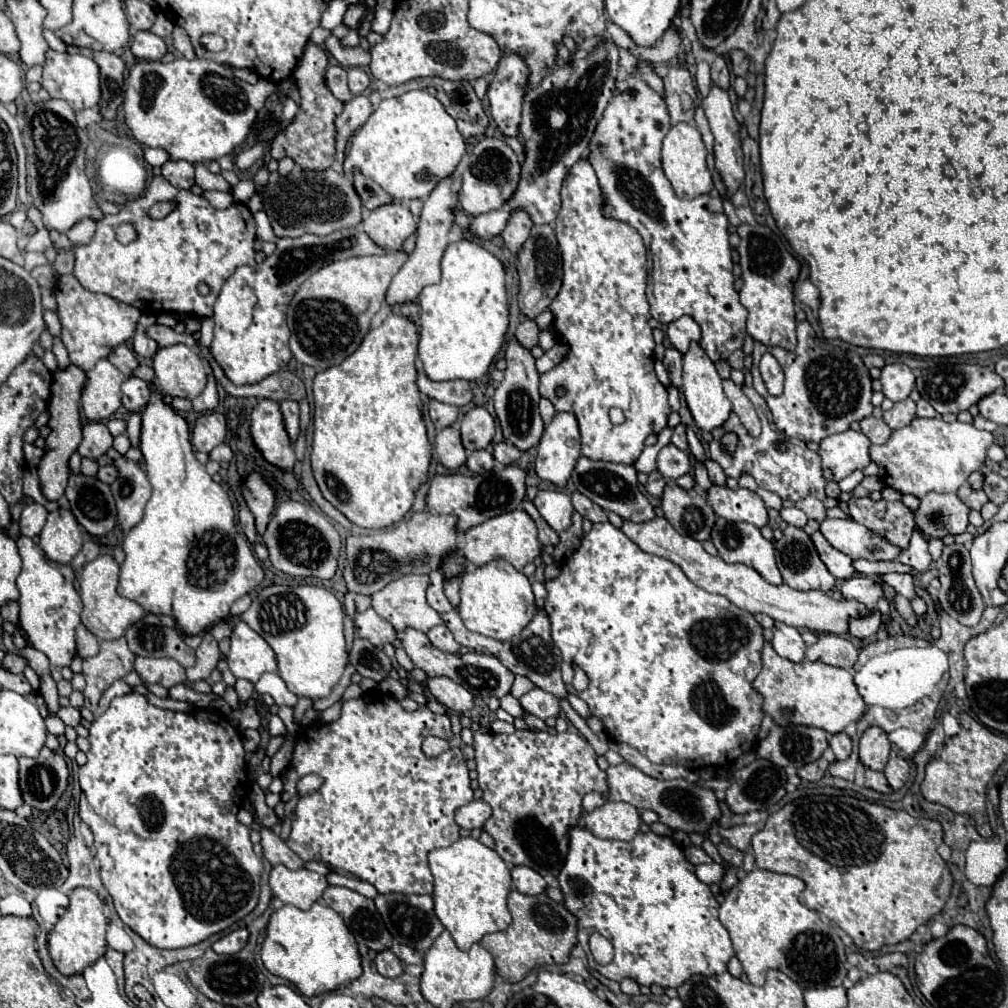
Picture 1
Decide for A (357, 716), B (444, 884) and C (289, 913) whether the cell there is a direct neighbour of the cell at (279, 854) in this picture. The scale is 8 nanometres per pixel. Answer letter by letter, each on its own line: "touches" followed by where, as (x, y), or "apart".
A: touches (294, 851)
B: apart
C: apart

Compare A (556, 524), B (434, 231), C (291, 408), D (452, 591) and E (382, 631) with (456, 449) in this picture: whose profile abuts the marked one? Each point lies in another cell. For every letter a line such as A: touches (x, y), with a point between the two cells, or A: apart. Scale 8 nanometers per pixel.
A: apart
B: apart
C: apart
D: apart
E: apart

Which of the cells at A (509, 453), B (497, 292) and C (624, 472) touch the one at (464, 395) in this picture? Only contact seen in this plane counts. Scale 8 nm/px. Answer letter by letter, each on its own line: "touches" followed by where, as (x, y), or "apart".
A: apart
B: touches (445, 380)
C: apart

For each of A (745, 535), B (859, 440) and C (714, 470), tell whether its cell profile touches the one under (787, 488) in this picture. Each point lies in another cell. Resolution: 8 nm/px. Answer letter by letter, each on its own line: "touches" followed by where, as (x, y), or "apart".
A: apart
B: touches (821, 467)
C: touches (720, 467)

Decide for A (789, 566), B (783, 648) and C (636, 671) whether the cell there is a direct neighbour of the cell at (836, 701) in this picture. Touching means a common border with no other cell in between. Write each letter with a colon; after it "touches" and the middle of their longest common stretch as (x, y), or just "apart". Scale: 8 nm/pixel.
A: apart
B: touches (782, 657)
C: touches (756, 677)

